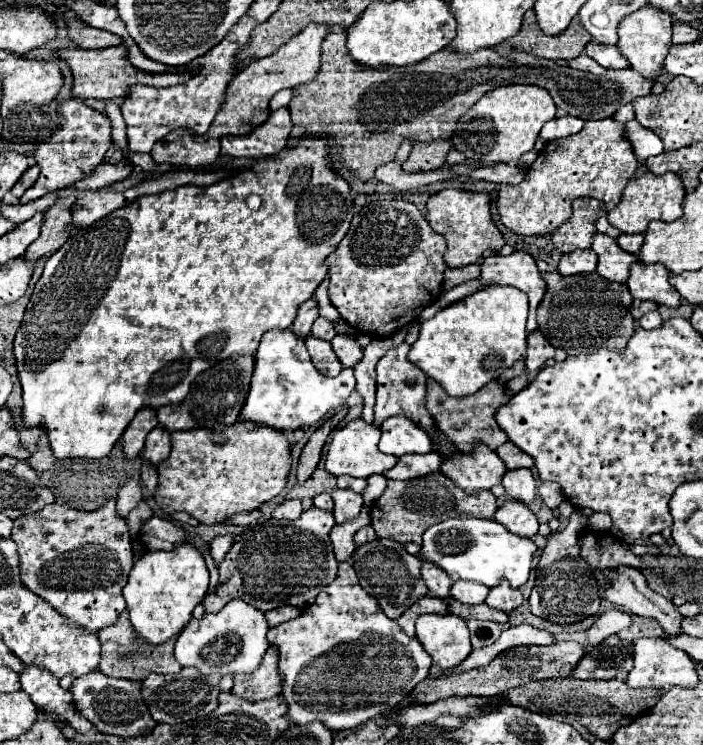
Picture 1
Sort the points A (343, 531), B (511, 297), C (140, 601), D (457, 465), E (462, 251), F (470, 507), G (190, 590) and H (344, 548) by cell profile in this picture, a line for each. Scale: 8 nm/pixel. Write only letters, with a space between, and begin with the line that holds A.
A H
B
C G
D
E
F

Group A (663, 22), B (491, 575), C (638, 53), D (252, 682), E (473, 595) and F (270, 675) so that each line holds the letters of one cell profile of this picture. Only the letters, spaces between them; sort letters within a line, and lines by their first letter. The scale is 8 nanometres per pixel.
A C
B
D F
E

